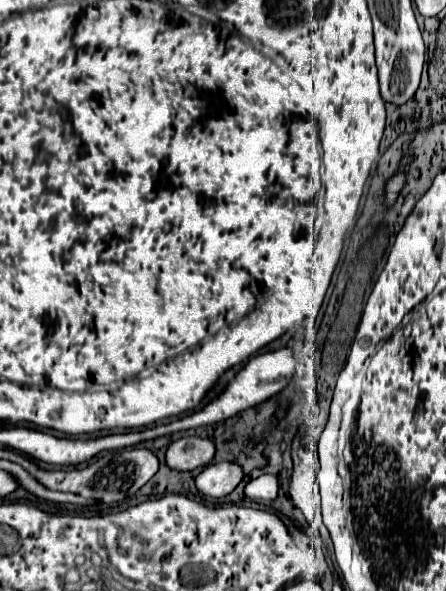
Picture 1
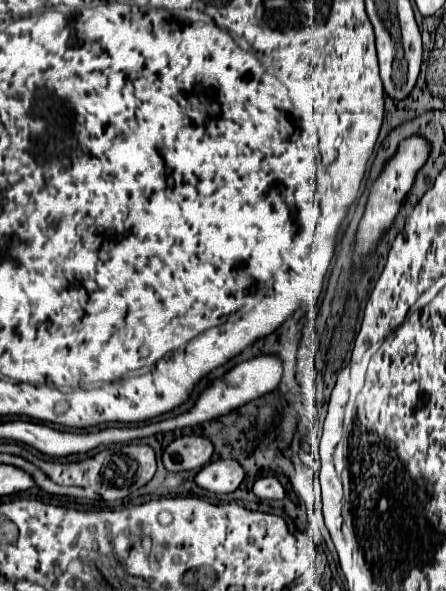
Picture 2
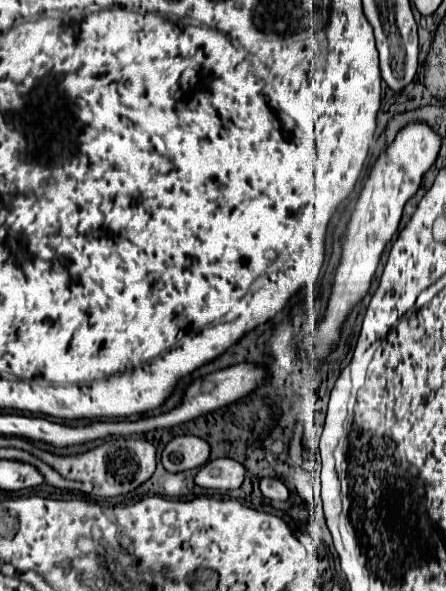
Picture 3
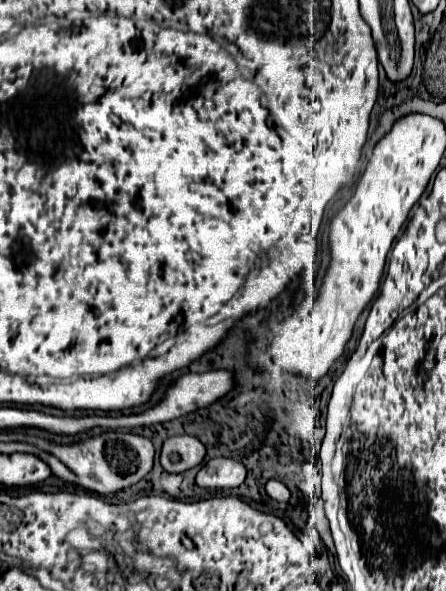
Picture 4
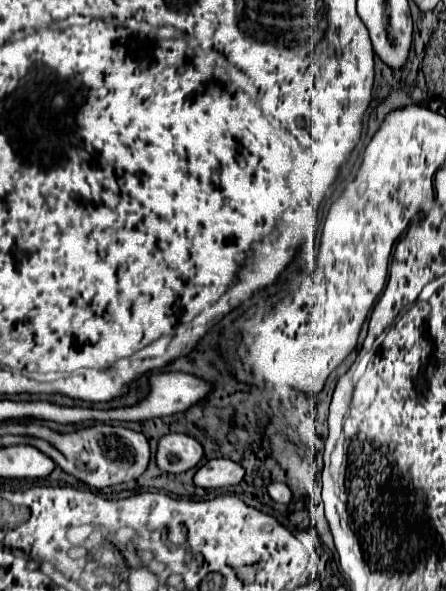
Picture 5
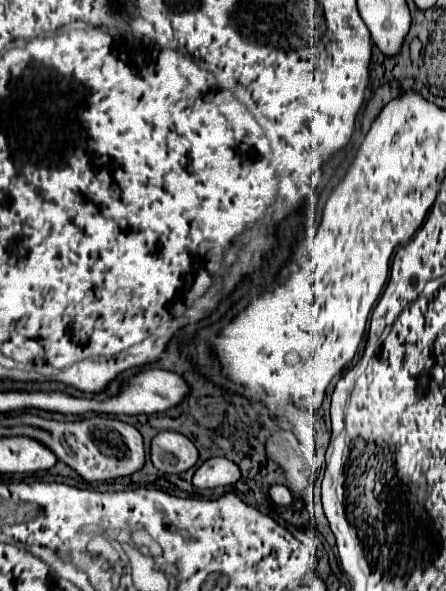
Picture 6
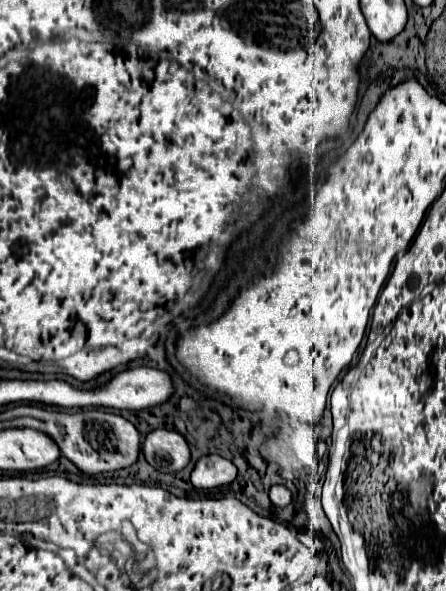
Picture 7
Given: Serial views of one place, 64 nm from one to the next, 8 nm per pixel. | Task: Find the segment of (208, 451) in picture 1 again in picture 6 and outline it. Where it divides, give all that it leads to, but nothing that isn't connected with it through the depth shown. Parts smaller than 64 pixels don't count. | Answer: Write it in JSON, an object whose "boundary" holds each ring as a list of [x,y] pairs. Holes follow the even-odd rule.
{"boundary":[[[160,432],[152,440],[152,464],[164,474],[180,474],[198,462],[198,448],[194,442],[178,432]]]}

